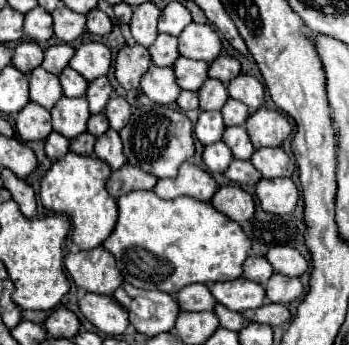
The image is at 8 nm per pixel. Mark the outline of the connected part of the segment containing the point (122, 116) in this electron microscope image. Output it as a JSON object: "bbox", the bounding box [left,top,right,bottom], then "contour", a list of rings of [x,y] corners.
{"bbox":[104,97,130,131],"contour":[[[112,97],[104,109],[104,115],[108,117],[108,123],[114,131],[120,131],[120,127],[124,127],[124,123],[128,123],[130,119],[130,105],[126,99],[122,97]]]}

